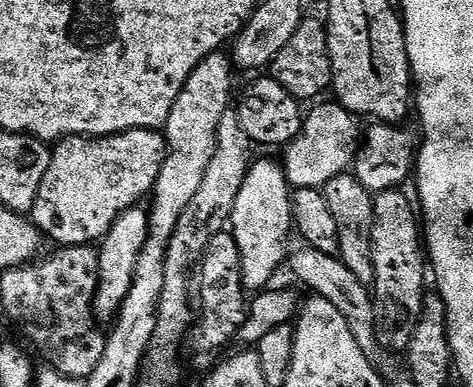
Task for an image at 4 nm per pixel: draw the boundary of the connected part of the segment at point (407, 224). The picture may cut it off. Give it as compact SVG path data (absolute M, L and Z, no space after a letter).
M400 189L385 190L383 193L376 195L373 199L373 271L375 272L375 280L371 287L371 293L373 295L373 307L375 308L375 320L377 321L377 340L390 352L398 352L397 350L401 350L401 352L408 351L409 341L415 332L415 324L421 315L421 309L425 303L425 295L427 293L427 287L425 287L425 274L427 278L427 254L423 249L423 226L419 221L419 214L415 206L415 211L413 211L413 206L409 203L408 196L401 193L405 192L402 192Z

